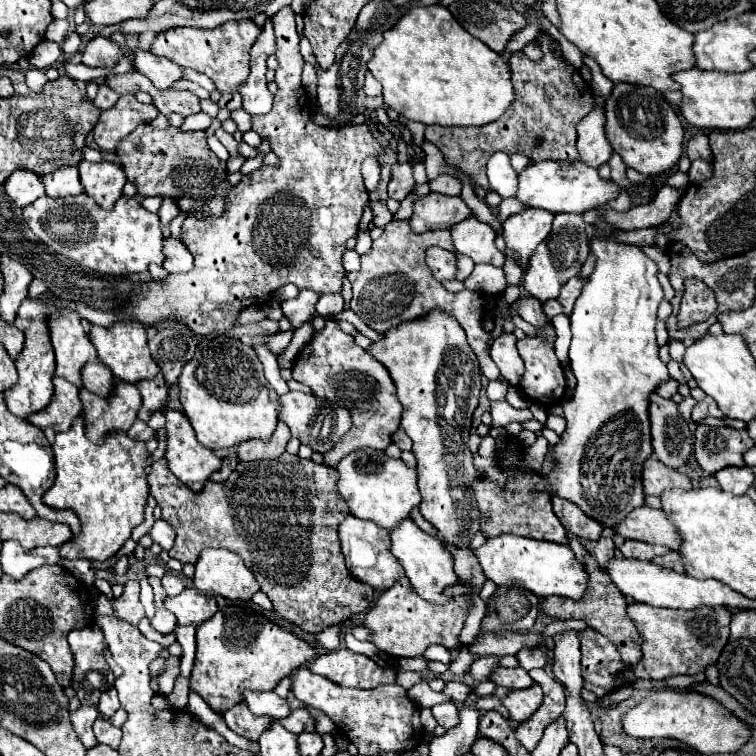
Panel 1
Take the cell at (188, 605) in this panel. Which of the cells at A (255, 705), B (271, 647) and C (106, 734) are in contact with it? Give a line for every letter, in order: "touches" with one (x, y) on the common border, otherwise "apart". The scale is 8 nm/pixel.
A: apart
B: touches (209, 618)
C: apart

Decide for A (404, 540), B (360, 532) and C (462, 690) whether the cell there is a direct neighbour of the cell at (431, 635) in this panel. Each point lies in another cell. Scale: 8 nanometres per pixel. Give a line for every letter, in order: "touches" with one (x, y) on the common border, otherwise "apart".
A: touches (426, 599)
B: touches (394, 583)
C: apart

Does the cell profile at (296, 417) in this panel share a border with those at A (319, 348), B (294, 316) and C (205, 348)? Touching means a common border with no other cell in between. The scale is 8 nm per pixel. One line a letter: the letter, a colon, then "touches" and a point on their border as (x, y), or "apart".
A: touches (337, 406)
B: apart
C: touches (280, 408)

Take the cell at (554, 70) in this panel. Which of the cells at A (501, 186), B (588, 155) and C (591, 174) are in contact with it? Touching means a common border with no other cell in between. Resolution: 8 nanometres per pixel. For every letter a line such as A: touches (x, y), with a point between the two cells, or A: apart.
A: touches (486, 167)
B: touches (576, 131)
C: touches (555, 160)

